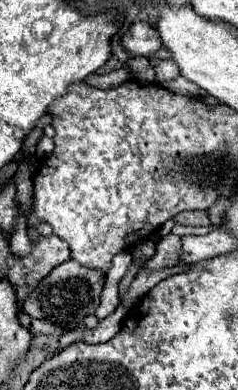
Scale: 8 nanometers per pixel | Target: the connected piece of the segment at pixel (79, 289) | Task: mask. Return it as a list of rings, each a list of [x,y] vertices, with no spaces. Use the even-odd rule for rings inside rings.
[[[66,261],[62,265],[58,265],[48,277],[44,277],[38,287],[30,293],[30,297],[26,299],[22,311],[34,319],[42,319],[42,321],[50,321],[56,327],[62,329],[72,329],[76,325],[80,325],[84,321],[84,317],[94,315],[98,305],[100,305],[100,293],[102,293],[102,285],[104,285],[104,275],[100,271],[82,267],[76,261]]]

